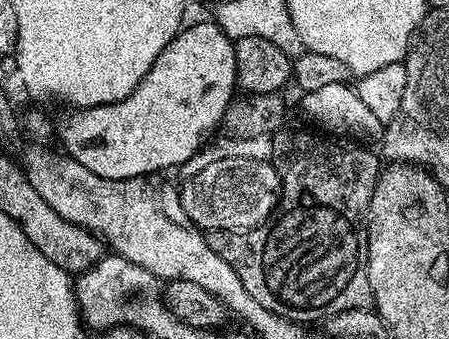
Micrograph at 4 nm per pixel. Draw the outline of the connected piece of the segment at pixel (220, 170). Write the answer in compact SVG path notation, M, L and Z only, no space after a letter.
M232 156L211 163L198 175L181 182L182 206L193 225L203 231L241 231L261 225L278 204L278 173L270 161L257 162Z

